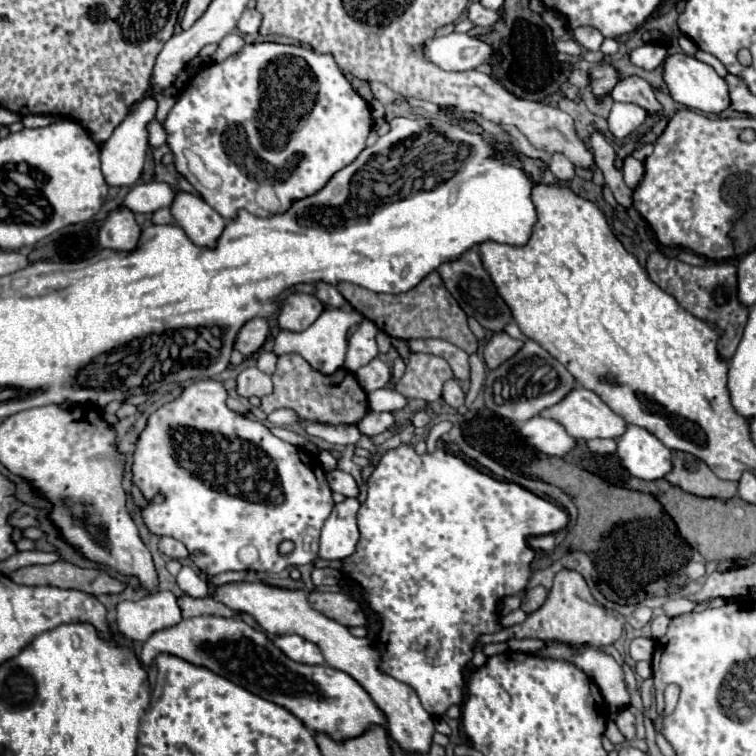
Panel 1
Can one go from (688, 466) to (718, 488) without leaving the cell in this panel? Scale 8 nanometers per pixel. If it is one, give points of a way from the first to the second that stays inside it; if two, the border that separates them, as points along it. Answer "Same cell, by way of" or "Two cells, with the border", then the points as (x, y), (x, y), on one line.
Same cell, by way of (705, 472)

